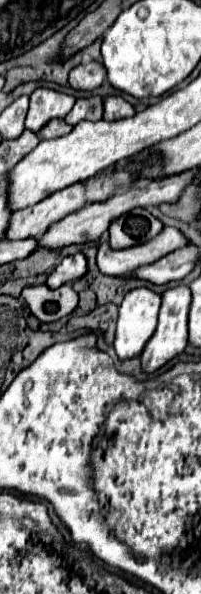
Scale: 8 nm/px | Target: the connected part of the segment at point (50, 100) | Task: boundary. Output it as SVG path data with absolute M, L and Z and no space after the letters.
M38 87L30 95L30 109L26 117L26 129L38 133L42 125L46 125L54 117L66 117L66 113L74 107L74 97L50 87Z

